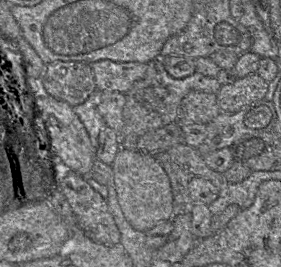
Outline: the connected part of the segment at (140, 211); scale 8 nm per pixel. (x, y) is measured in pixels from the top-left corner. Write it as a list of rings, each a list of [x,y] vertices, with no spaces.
[[[120,148],[111,166],[120,208],[135,230],[147,232],[158,223],[173,218],[174,201],[170,180],[154,155],[140,150]]]

